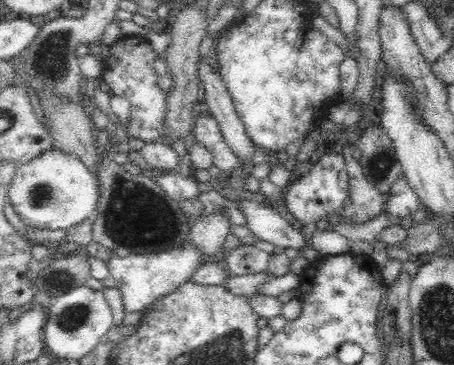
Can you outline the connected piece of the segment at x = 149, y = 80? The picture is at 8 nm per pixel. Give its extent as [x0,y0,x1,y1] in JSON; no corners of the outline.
[101,35,167,143]

